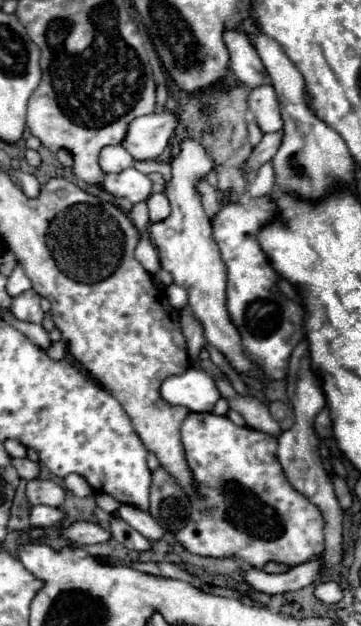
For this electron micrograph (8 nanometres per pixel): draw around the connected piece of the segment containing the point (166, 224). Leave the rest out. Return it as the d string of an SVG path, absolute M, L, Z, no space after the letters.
M183 138L179 142L179 152L173 156L170 166L171 180L165 183L164 192L169 201L174 201L171 216L161 222L149 224L149 238L159 252L161 268L169 270L173 276L173 282L187 290L189 308L193 310L197 320L203 324L207 342L213 344L217 350L221 350L237 372L261 376L257 366L243 354L239 332L229 320L229 314L225 308L227 272L225 272L225 264L221 260L219 248L215 244L215 238L213 238L211 220L203 212L203 206L199 200L197 184L213 170L213 158L209 156L207 148L201 142L193 138Z

